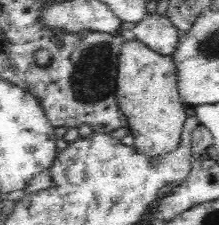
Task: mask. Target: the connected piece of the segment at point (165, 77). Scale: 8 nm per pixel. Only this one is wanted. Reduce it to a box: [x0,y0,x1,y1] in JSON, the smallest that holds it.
[116,34,191,154]

